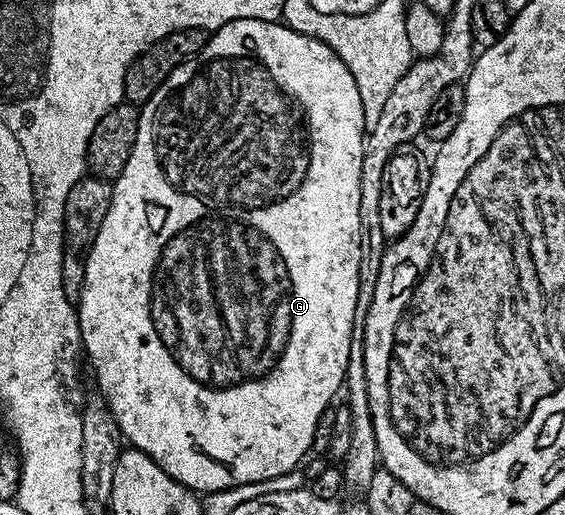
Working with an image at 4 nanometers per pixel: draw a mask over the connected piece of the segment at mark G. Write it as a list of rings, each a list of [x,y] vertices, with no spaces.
[[[236,19],[227,25],[217,28],[205,40],[205,48],[191,61],[179,65],[155,89],[153,96],[146,103],[140,104],[141,116],[137,126],[135,145],[131,149],[131,157],[127,157],[127,165],[123,173],[113,183],[111,205],[107,209],[107,217],[103,217],[103,225],[99,225],[99,233],[95,241],[89,244],[85,256],[85,284],[81,290],[81,298],[76,304],[77,320],[81,330],[81,345],[87,356],[87,363],[93,366],[97,374],[96,390],[104,395],[115,421],[119,425],[122,436],[129,439],[136,450],[147,453],[175,481],[179,481],[194,493],[229,490],[241,483],[263,482],[268,484],[288,471],[293,471],[301,463],[305,454],[310,454],[315,437],[315,425],[319,425],[319,417],[330,410],[333,398],[342,390],[346,371],[349,365],[349,354],[355,340],[353,322],[358,322],[357,298],[359,297],[359,177],[363,169],[365,156],[365,137],[367,128],[363,117],[363,101],[359,101],[359,89],[355,85],[355,77],[351,77],[351,69],[347,69],[344,61],[323,41],[314,35],[304,35],[295,29],[285,26],[284,22],[268,23],[262,19]]]

